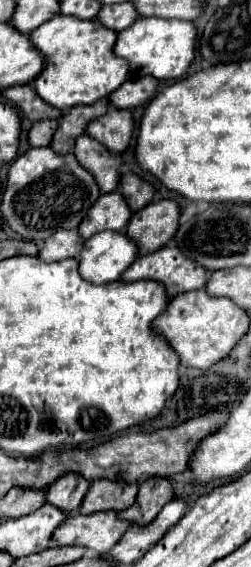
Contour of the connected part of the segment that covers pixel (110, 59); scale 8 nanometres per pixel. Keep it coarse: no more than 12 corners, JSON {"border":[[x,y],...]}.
{"border":[[54,16],[30,40],[46,58],[32,88],[58,110],[128,80],[98,22]]}

